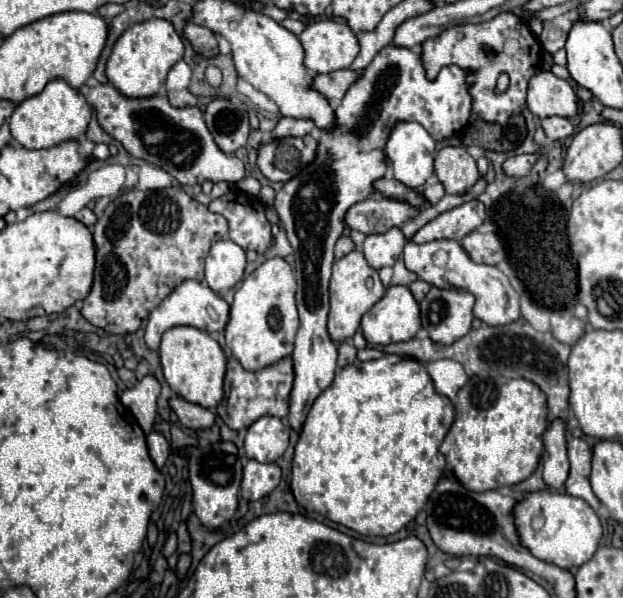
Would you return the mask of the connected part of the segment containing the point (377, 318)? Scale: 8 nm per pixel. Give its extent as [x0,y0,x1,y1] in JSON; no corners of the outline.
[362,285,420,345]

